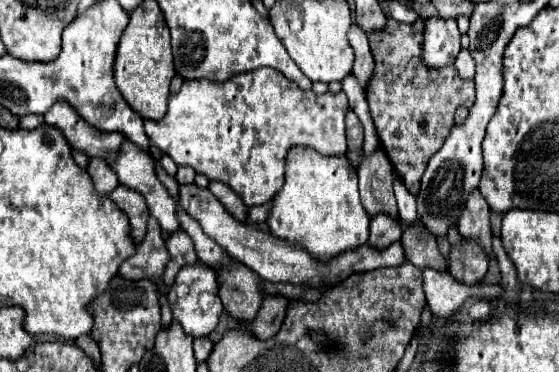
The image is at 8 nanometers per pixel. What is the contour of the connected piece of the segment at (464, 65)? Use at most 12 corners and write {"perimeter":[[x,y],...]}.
{"perimeter":[[468,50],[456,58],[456,70],[464,78],[474,78],[474,60]]}

